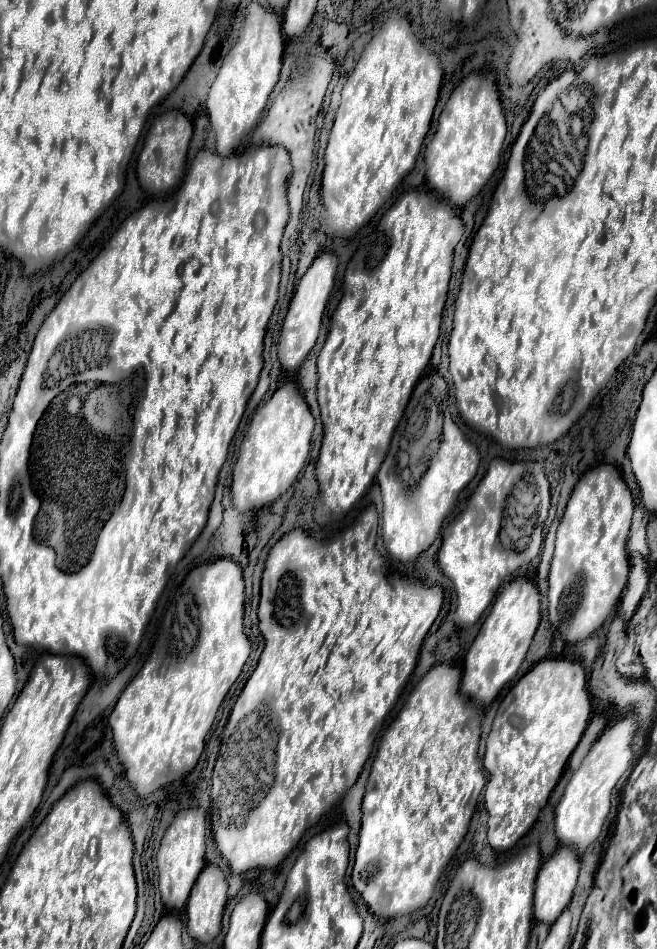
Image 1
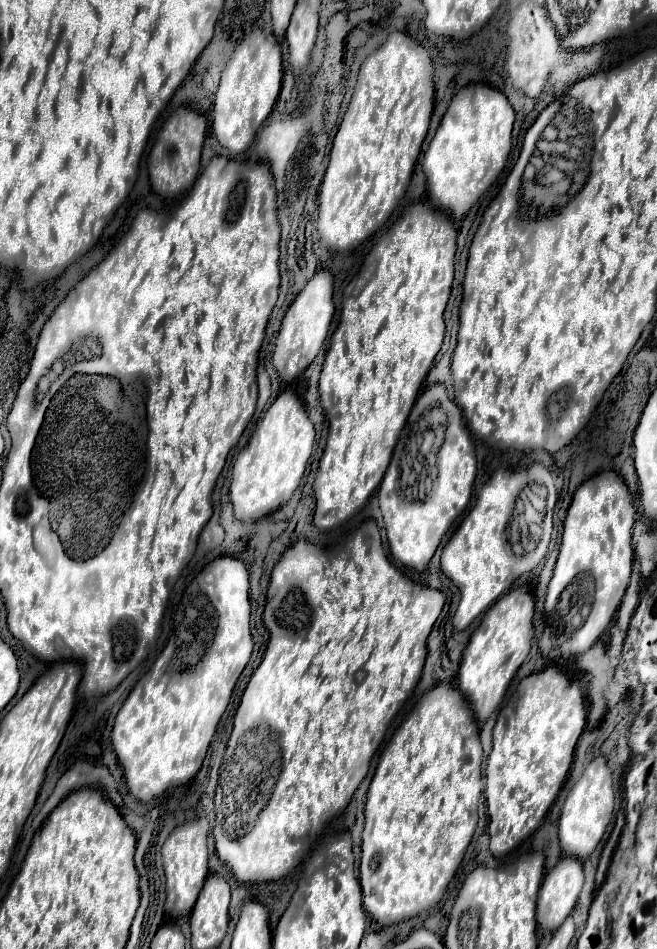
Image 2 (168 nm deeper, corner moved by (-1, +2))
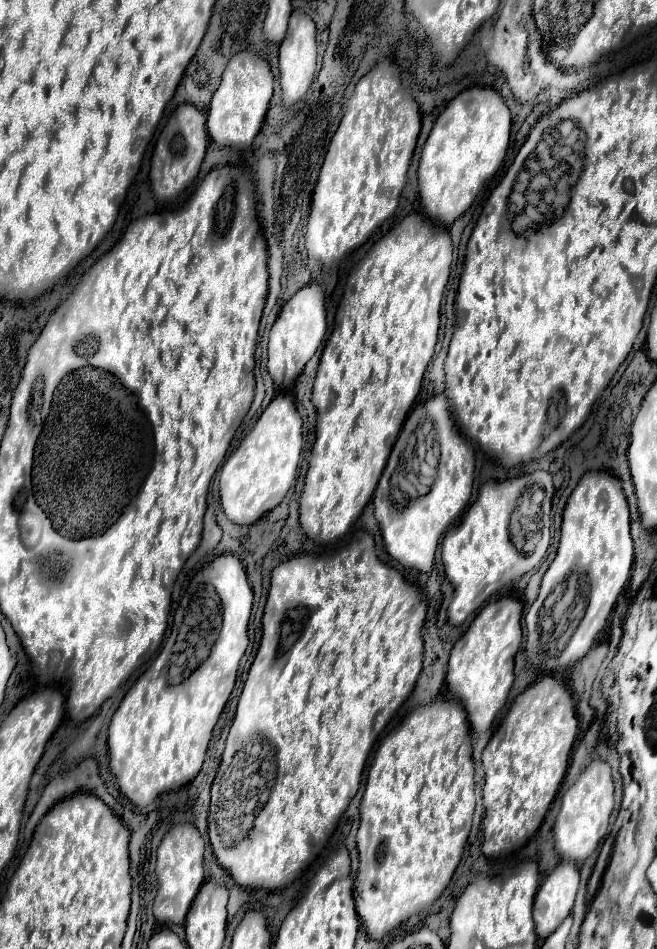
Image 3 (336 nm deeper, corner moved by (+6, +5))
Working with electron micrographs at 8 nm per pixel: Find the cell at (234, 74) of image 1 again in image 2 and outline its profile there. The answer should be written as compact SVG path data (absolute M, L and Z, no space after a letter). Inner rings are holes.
M254 30L248 34L232 58L228 60L220 86L214 96L214 112L212 112L212 132L216 140L230 150L230 154L242 154L250 142L254 140L258 128L270 114L278 92L282 86L282 50L278 40L272 34L264 34L264 30Z

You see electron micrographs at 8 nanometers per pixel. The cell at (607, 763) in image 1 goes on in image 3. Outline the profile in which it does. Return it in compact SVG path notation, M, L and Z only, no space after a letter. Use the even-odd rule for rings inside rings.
M595 759L563 795L563 805L553 825L555 851L559 853L559 857L567 861L579 861L577 865L581 865L599 847L599 841L607 835L611 811L613 811L611 767L605 761Z

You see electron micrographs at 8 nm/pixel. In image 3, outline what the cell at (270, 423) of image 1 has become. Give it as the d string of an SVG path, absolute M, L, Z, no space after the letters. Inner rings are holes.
M277 395L263 411L255 429L241 441L235 453L225 461L219 479L221 505L229 521L253 525L259 517L281 503L297 477L297 465L303 451L303 421L291 395Z

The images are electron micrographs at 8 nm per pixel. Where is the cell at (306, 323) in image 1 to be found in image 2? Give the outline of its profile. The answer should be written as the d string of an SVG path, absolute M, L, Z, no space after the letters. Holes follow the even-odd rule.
M318 270L308 284L304 286L304 290L296 296L296 300L292 302L292 306L288 308L282 326L280 326L280 334L276 338L276 348L274 348L274 368L278 370L280 378L284 382L292 382L296 376L300 376L306 366L316 358L318 350L322 348L326 336L328 336L328 328L334 316L334 304L332 304L332 290L334 290L334 278L328 270Z

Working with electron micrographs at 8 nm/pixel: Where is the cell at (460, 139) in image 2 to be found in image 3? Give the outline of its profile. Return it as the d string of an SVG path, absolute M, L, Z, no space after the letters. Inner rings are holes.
M471 87L461 91L435 121L423 147L417 177L423 211L429 219L451 225L461 217L485 181L501 167L511 133L511 113L503 97L489 87Z

